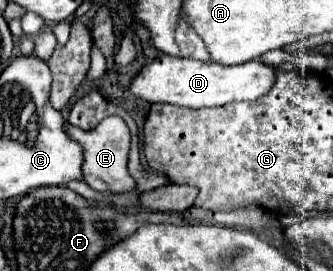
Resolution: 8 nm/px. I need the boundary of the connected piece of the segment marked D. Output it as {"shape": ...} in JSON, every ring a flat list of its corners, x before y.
{"shape":[[161,56,145,64,145,68,131,82,131,92,147,102,167,102,185,108,205,108,205,106,225,106,241,100,257,100,265,96,273,84,275,84,275,68,259,60,251,60,239,66,223,66,217,62]]}

